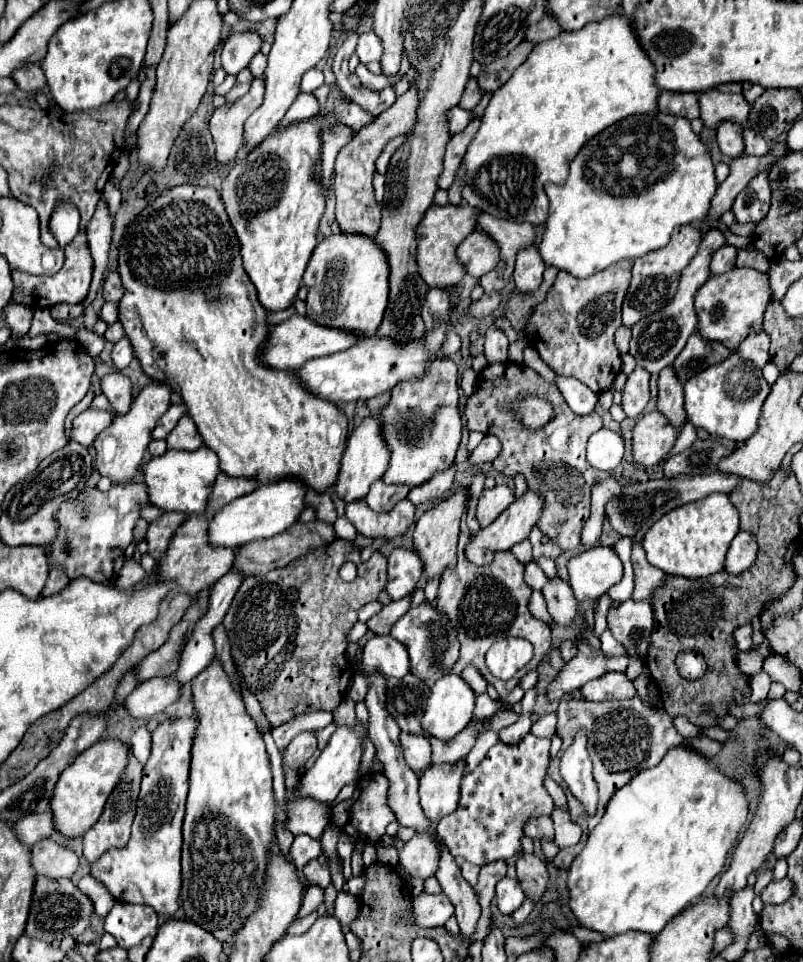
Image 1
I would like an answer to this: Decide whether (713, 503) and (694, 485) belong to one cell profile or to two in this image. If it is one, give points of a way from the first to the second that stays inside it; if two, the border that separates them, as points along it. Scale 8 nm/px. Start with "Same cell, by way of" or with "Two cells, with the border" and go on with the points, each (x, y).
Two cells, with the border (642, 540), (646, 532), (662, 516), (668, 515), (668, 512), (679, 508), (681, 505), (704, 499), (708, 494), (718, 492), (729, 494)

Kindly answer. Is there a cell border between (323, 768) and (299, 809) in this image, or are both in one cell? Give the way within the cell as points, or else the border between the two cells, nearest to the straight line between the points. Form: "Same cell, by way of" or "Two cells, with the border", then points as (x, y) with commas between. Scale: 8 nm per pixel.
Two cells, with the border (295, 788), (297, 792), (297, 799), (312, 799), (315, 803), (325, 804), (325, 807), (329, 807)

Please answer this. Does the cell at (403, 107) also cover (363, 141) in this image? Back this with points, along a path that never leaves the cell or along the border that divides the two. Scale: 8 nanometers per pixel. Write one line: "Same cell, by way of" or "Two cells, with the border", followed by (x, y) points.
Same cell, by way of (382, 124)

